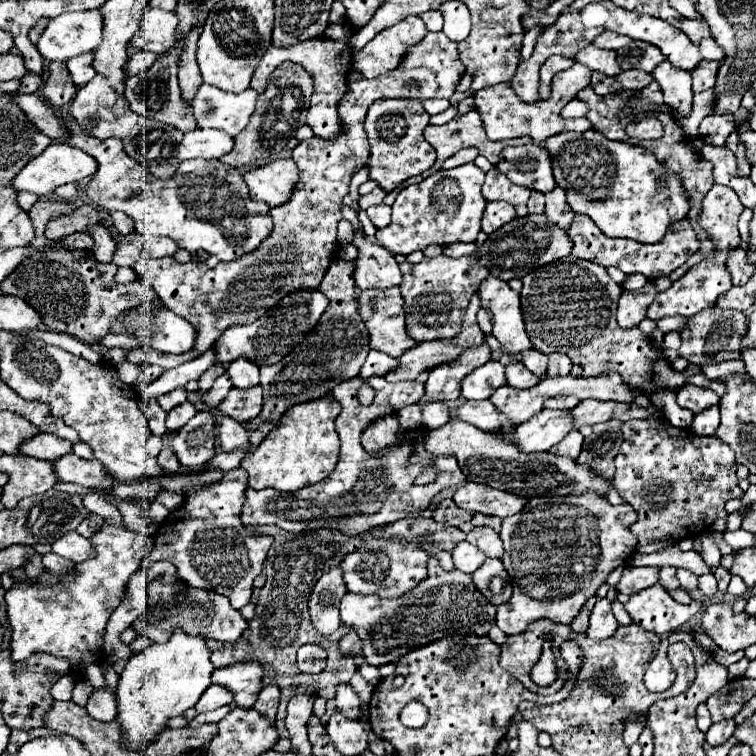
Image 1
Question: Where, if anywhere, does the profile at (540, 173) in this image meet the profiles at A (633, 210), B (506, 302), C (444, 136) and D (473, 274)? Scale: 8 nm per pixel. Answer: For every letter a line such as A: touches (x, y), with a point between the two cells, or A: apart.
A: touches (550, 164)
B: apart
C: touches (510, 146)
D: apart

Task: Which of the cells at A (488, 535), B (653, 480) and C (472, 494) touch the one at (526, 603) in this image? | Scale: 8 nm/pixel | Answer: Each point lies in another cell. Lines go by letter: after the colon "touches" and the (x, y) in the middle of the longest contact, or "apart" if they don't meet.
A: touches (502, 544)
B: touches (632, 524)
C: touches (515, 513)

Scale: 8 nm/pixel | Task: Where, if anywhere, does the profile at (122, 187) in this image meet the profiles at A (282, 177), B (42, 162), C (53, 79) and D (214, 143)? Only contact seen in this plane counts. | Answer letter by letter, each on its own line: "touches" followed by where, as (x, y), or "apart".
A: touches (249, 193)
B: touches (81, 150)
C: touches (48, 104)
D: touches (199, 157)

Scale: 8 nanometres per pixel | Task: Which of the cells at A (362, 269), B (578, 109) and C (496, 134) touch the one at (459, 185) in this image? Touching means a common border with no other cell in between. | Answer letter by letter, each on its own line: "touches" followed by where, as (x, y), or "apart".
A: touches (386, 248)
B: apart
C: apart

